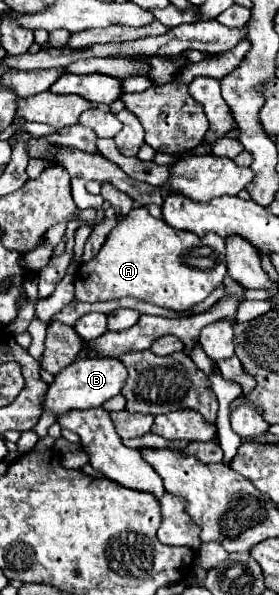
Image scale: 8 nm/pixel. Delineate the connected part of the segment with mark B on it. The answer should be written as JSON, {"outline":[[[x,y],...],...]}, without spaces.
{"outline":[[[79,357],[75,363],[65,367],[55,375],[55,383],[49,385],[43,407],[53,411],[55,415],[61,415],[69,409],[91,409],[99,407],[111,397],[119,395],[123,389],[123,383],[127,381],[127,367],[123,367],[121,359],[107,357],[107,359],[85,359]]]}

